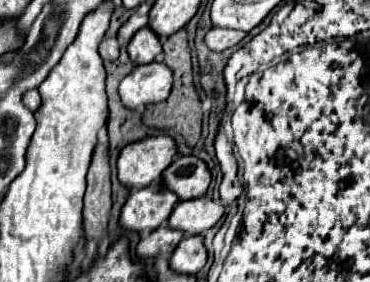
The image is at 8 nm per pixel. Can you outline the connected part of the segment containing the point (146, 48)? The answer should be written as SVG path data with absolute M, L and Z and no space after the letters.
M143 27L131 37L127 45L127 53L135 65L151 63L161 55L161 41L149 27Z

